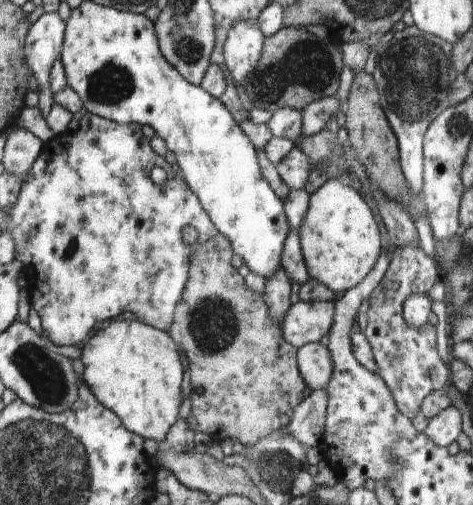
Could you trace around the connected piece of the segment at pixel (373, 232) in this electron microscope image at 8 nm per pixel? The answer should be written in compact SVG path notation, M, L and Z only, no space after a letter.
M330 178L326 180L314 193L309 194L309 206L304 216L304 223L299 230L299 242L301 250L304 256L305 265L307 267L309 277L318 279L320 283L324 283L328 289L332 289L333 293L344 293L349 289L352 289L355 285L358 285L370 273L370 270L375 266L376 260L381 256L383 250L382 240L385 237L385 233L379 229L378 222L369 208L369 205L364 201L364 198L350 186L343 184L336 178Z

